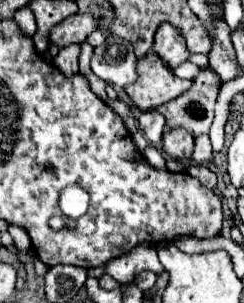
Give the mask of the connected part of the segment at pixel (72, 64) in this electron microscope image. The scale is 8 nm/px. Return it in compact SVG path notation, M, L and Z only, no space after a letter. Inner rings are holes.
M68 45L68 47L60 49L60 53L54 57L54 65L66 77L72 77L72 75L78 73L78 53L80 53L80 47L78 45Z

